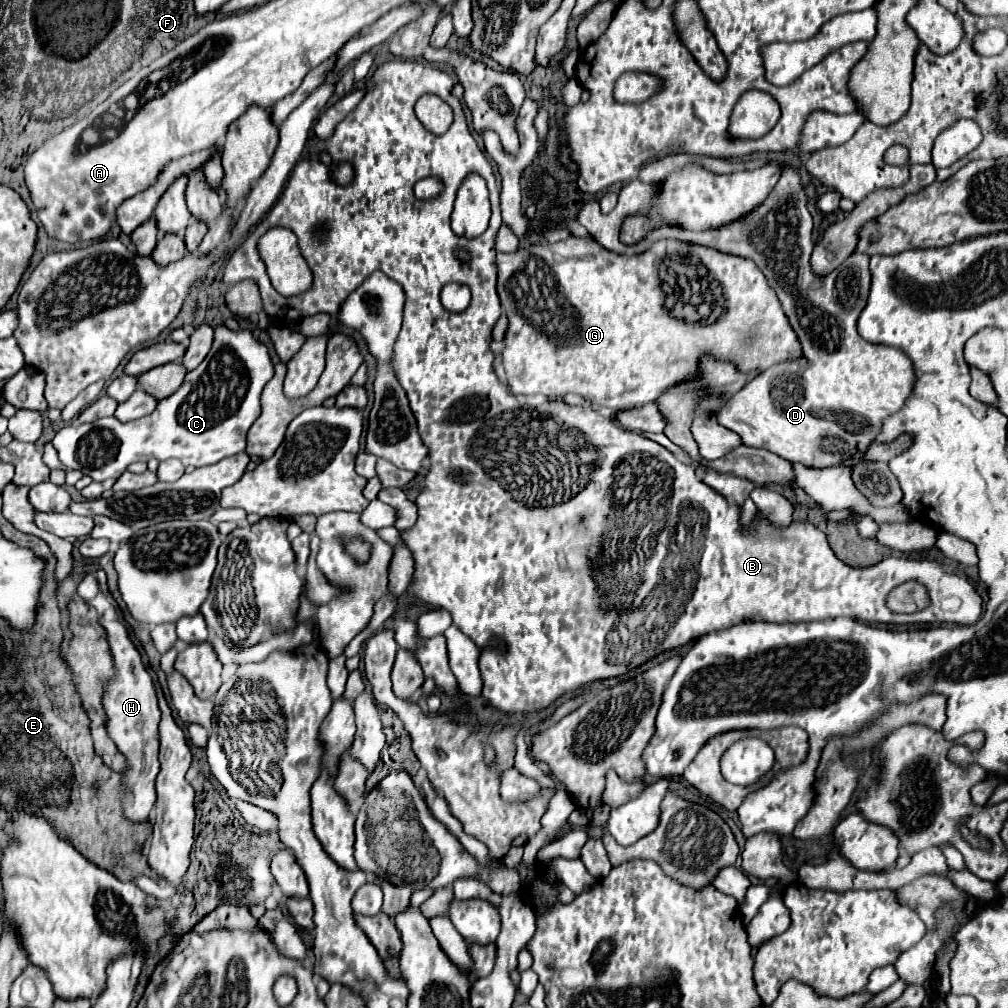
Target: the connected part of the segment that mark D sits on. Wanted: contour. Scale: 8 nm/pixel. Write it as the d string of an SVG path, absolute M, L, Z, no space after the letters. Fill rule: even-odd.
M783 164L783 166L781 166L781 180L777 182L777 186L775 186L775 190L769 194L769 198L767 198L755 212L751 212L751 214L745 216L743 220L737 220L735 224L729 224L729 226L723 226L723 228L711 230L711 232L683 232L683 228L663 226L661 230L655 230L655 232L653 232L651 236L647 236L647 238L661 240L661 238L667 238L667 234L675 234L675 240L679 240L679 242L699 244L699 246L711 246L711 248L715 248L715 250L719 250L719 252L725 252L725 254L733 254L733 256L741 256L741 258L751 258L751 260L759 266L759 270L765 274L765 278L767 278L767 282L771 284L771 288L775 288L777 298L781 300L783 312L785 312L785 316L789 318L789 322L791 322L793 330L797 332L799 342L801 342L801 346L803 346L803 360L795 360L795 364L779 364L779 366L775 366L775 368L769 368L769 372L763 372L763 374L759 374L757 378L753 378L751 382L747 382L747 384L721 408L721 412L717 412L719 424L725 426L725 428L729 428L729 430L733 430L733 432L737 432L737 434L741 436L741 442L743 442L745 446L751 446L751 448L765 448L765 450L773 452L773 454L777 454L777 456L781 456L781 458L785 458L785 460L789 460L789 462L799 462L799 464L809 466L809 468L827 468L827 466L833 466L833 464L837 464L837 454L841 454L841 456L845 456L845 458L841 458L841 464L853 468L851 478L853 478L857 490L859 490L873 506L895 506L895 504L899 504L901 498L903 498L903 492L901 492L899 482L895 480L893 472L889 470L889 466L887 466L887 464L875 464L875 462L863 460L863 454L865 454L867 448L873 444L875 436L881 434L883 420L889 418L891 414L899 412L899 410L903 408L905 400L909 398L909 394L911 394L911 390L913 390L913 386L915 386L913 362L909 360L909 356L907 356L903 350L897 350L897 348L891 348L891 346L875 346L875 344L869 344L867 340L863 340L863 338L857 334L857 318L859 318L861 310L863 310L865 304L867 304L867 296L869 296L869 288L871 288L871 272L869 272L869 256L867 256L867 254L859 254L859 252L851 254L841 266L837 266L837 268L835 268L831 274L827 274L827 276L819 276L819 274L815 274L815 272L809 270L809 258L811 258L811 252L813 252L813 246L815 246L815 242L813 242L813 218L811 218L811 214L809 214L809 210L807 210L807 194L805 194L805 188L803 188L803 184L801 184L801 174L799 174L799 170L793 168L793 166L789 166L789 164Z

